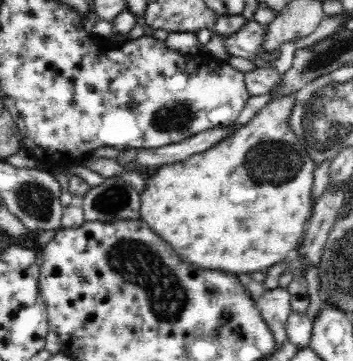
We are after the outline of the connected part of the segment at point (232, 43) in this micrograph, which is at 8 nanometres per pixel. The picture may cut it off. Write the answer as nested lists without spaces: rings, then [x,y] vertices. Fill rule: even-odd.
[[[255,21],[243,23],[235,32],[222,38],[223,48],[228,56],[254,59],[262,43],[262,24]]]

